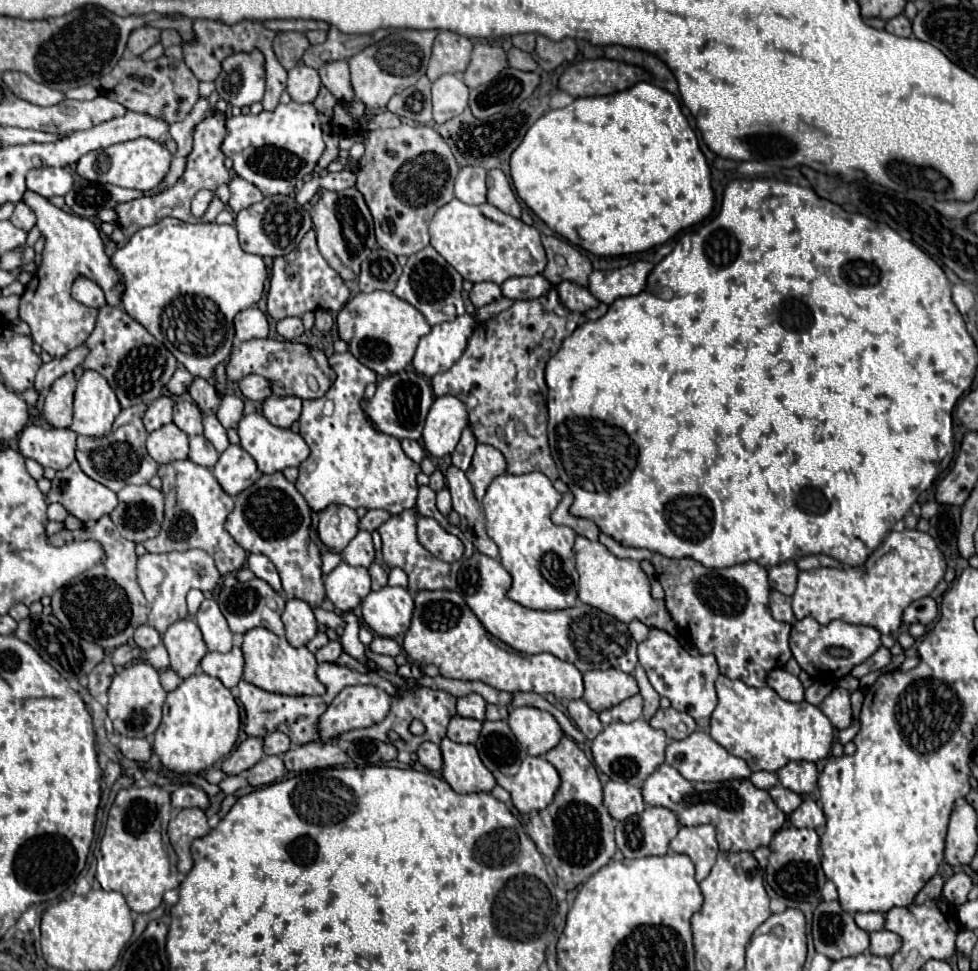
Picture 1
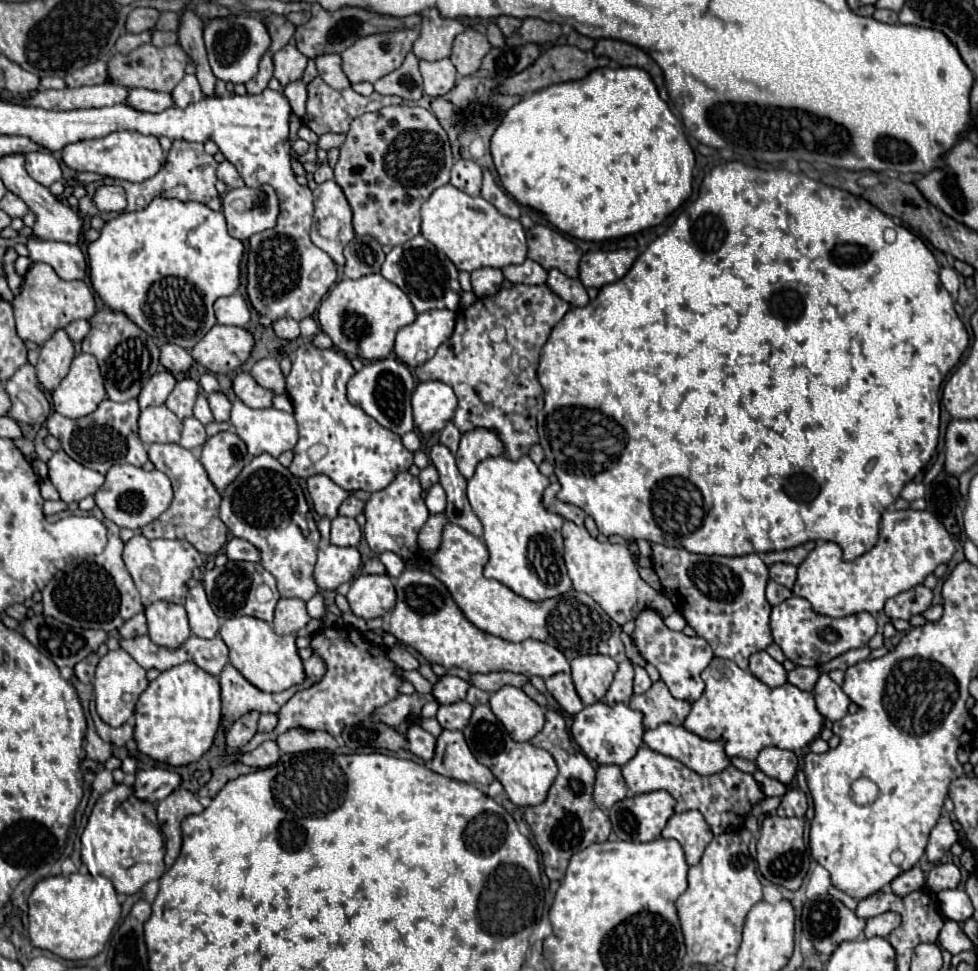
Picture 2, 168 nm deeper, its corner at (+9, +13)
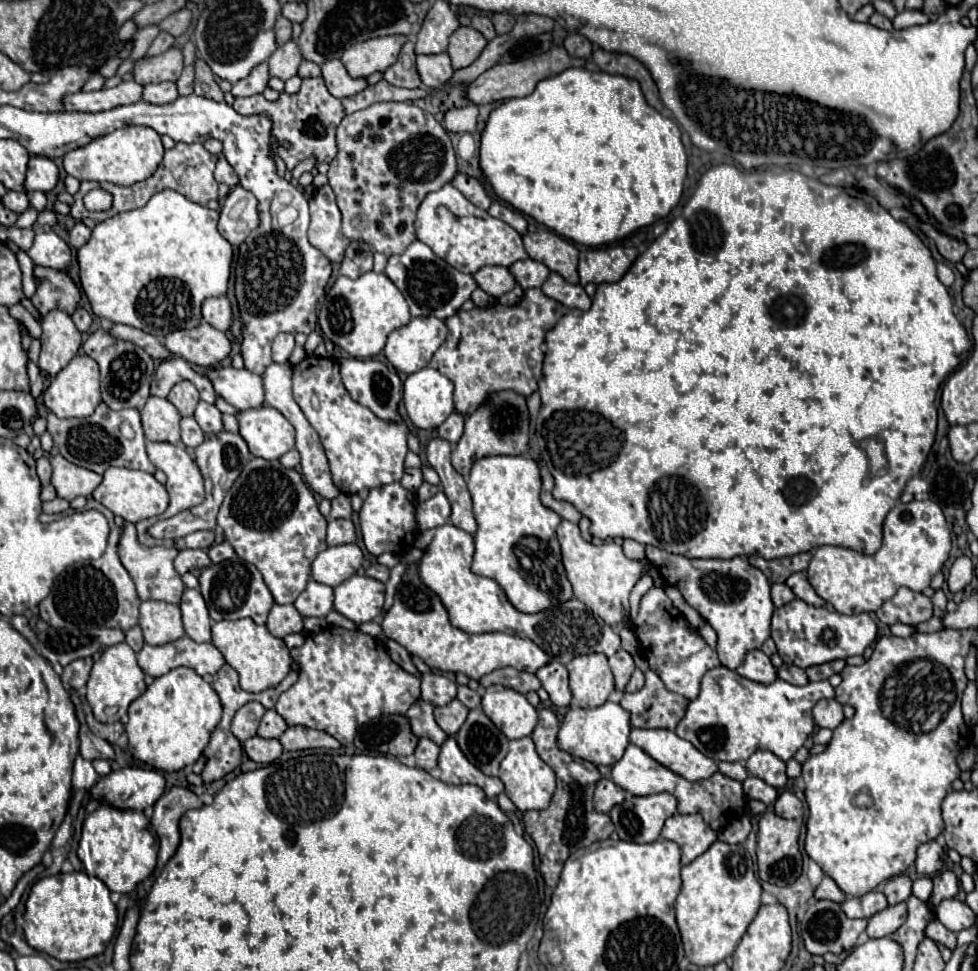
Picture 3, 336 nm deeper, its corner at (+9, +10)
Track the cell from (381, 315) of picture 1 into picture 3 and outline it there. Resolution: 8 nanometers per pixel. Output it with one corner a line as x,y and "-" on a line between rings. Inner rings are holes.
366,272
356,280
338,276
318,310
318,324
324,336
352,358
372,358
380,354
386,344
386,336
394,332
394,328
400,328
408,322
408,304
402,292
384,272

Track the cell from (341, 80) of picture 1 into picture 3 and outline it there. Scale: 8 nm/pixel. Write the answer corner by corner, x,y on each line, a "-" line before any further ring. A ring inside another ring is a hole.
328,60
322,64
322,78
326,80
330,94
336,98
354,96
368,86
366,78
352,78
340,60

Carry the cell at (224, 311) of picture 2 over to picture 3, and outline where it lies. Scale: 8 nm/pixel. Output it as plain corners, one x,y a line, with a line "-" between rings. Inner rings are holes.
226,296
206,298
206,300
202,302
202,318
204,318
210,326
226,332
226,330
230,328
230,322
232,322
232,308
230,308
228,298
226,298

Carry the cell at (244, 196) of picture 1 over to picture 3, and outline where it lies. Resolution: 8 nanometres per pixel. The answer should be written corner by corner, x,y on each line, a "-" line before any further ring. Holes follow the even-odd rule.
220,158
220,160
218,160
216,170
214,170
214,178
216,178
218,182
222,182
222,184
228,184
230,188
238,184
238,176
236,176
234,168
228,164
226,158

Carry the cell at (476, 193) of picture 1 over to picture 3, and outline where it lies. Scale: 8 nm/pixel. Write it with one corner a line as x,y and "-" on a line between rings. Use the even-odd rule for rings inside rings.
456,174
456,178
454,178
452,184
454,184
472,204
476,204
478,208
482,208
482,210
488,210
488,208
490,208
492,200
490,200
490,196
486,194
484,186
482,186
476,178
470,178
470,176
464,176
464,174

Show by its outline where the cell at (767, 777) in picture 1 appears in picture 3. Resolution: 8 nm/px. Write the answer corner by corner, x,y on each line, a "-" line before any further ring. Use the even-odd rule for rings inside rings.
718,762
718,772
722,772
724,776
730,776
734,780
740,780
740,782
748,776
744,764
740,764
740,762

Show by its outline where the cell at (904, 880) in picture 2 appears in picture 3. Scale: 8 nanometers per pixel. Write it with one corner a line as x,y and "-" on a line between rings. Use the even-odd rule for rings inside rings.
900,874
900,876
894,876
886,882
884,886
884,896
888,900
888,906
894,906
898,902
904,902
908,900
908,896
912,894
912,880
906,876
906,874

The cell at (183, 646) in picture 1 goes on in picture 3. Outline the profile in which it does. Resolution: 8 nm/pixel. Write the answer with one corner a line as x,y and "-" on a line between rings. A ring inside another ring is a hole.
160,600
140,604
140,628
146,644
168,644
184,636
180,608

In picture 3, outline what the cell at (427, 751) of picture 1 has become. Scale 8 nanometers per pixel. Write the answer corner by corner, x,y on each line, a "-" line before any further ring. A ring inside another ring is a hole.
420,738
418,748
416,748
416,752
414,752
418,768
422,768
422,770
426,770
426,772
432,772
432,770
438,766
438,754
440,754
440,746
436,746
436,744
434,744
432,740
428,740
428,738

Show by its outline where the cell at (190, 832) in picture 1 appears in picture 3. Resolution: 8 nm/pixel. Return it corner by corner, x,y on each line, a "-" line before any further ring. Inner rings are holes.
178,786
166,790
154,804
154,814
150,822
160,838
160,850
158,850
158,862
156,862
154,876
164,868
166,860
170,860
170,856
176,852
180,844
178,822
182,814
192,808
202,808
200,798
192,790
178,788

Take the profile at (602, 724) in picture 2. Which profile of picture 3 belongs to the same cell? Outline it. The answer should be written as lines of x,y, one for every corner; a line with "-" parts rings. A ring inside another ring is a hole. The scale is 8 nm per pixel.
606,702
598,708
586,708
586,710
570,708
560,722
558,748
572,754
574,758
588,760
596,766
600,764
612,766
622,758
628,746
628,734
630,734
630,712
626,712
616,702

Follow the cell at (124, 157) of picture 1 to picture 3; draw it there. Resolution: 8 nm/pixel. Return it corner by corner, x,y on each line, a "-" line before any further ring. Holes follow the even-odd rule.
124,126
106,134
86,146
70,150
64,154
64,170
78,180
112,182
118,186
132,186
150,178
158,164
162,162
164,146
160,134
148,126

